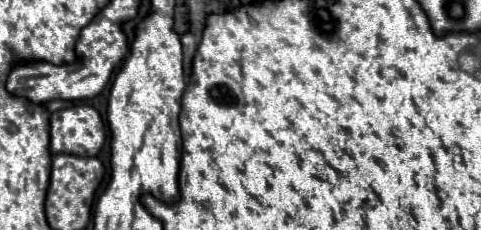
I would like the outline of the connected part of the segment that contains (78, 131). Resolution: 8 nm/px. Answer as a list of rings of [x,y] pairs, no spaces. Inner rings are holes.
[[[73,105],[51,113],[51,153],[93,157],[105,141],[103,121],[89,105]]]

